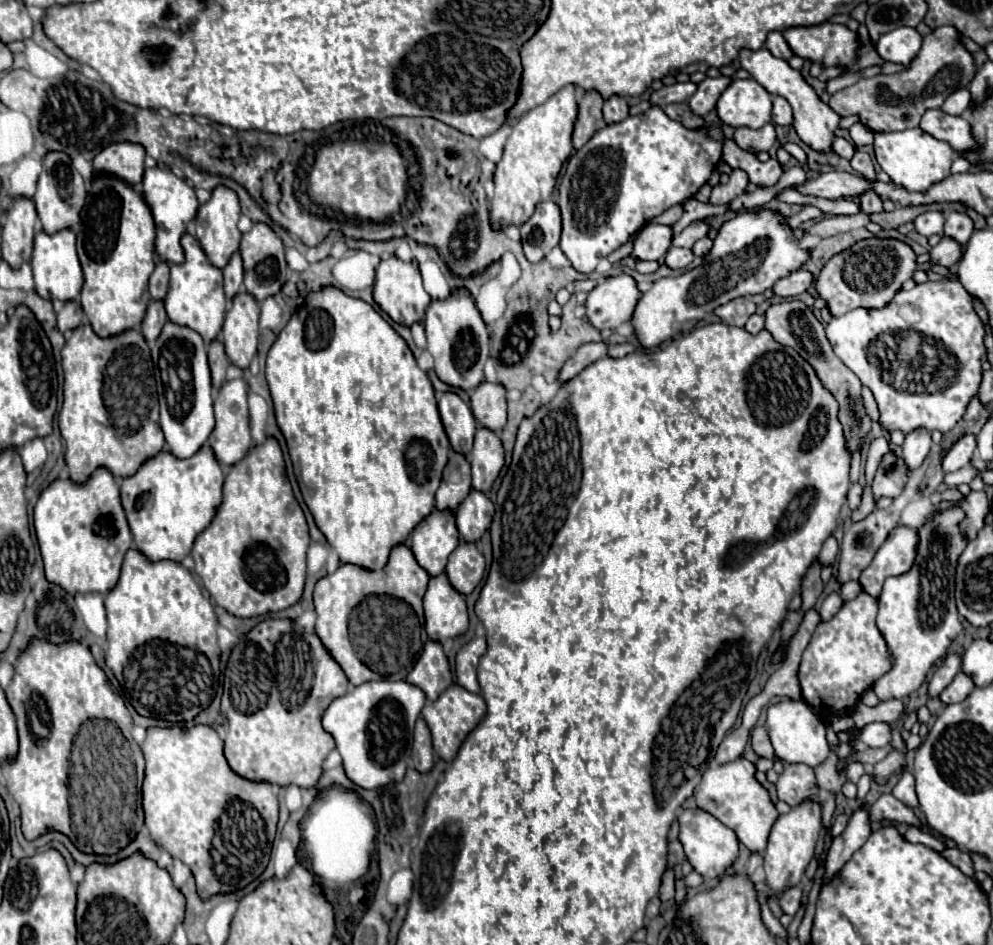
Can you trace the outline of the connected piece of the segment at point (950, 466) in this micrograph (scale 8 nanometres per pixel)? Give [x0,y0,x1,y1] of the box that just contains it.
[943,433,975,471]

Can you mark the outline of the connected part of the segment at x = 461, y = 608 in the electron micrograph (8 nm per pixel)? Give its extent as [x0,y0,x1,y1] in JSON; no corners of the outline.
[423,575,469,643]

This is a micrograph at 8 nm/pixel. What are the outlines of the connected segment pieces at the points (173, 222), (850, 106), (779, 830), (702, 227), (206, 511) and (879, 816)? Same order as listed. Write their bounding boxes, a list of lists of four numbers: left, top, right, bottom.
[[139,167,199,265],[829,27,975,133],[763,803,821,893],[673,221,711,249],[121,447,223,561],[869,793,921,825]]

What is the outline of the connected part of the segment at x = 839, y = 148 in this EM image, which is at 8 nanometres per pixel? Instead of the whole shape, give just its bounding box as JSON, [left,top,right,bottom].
[833,137,855,161]

